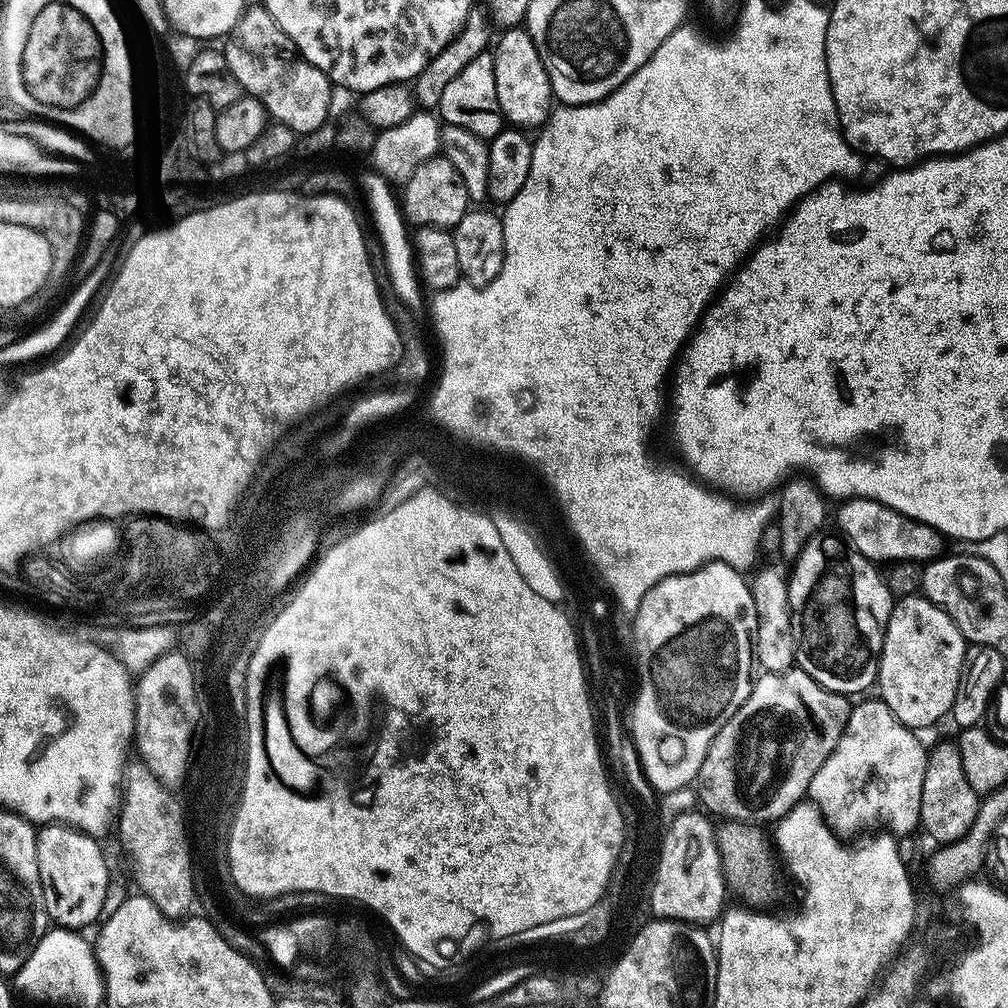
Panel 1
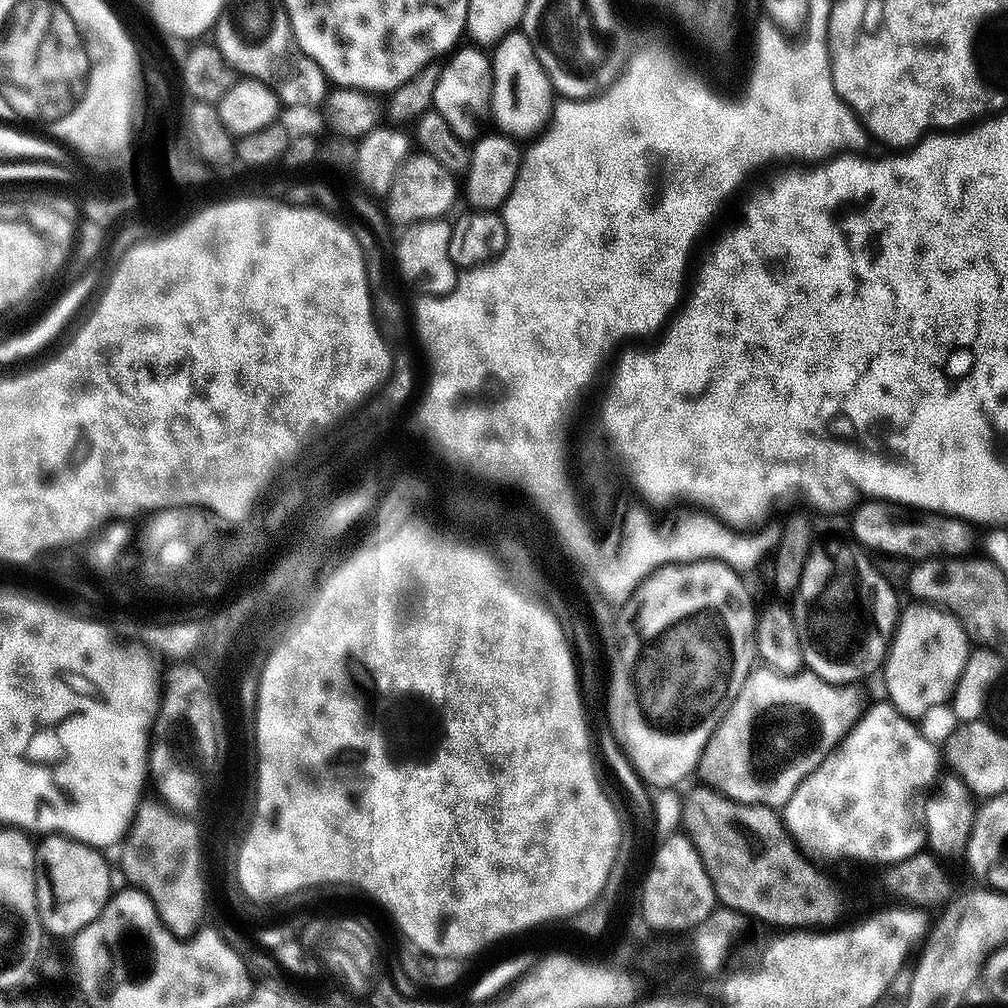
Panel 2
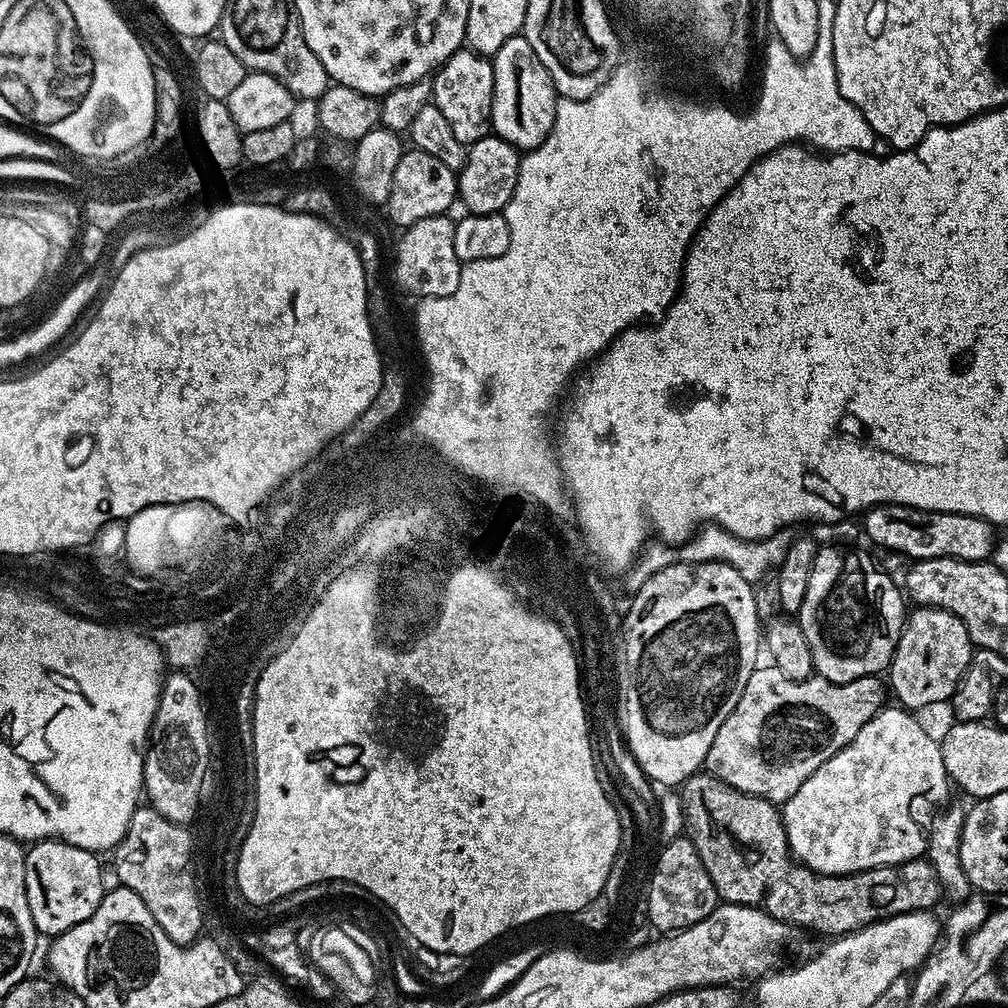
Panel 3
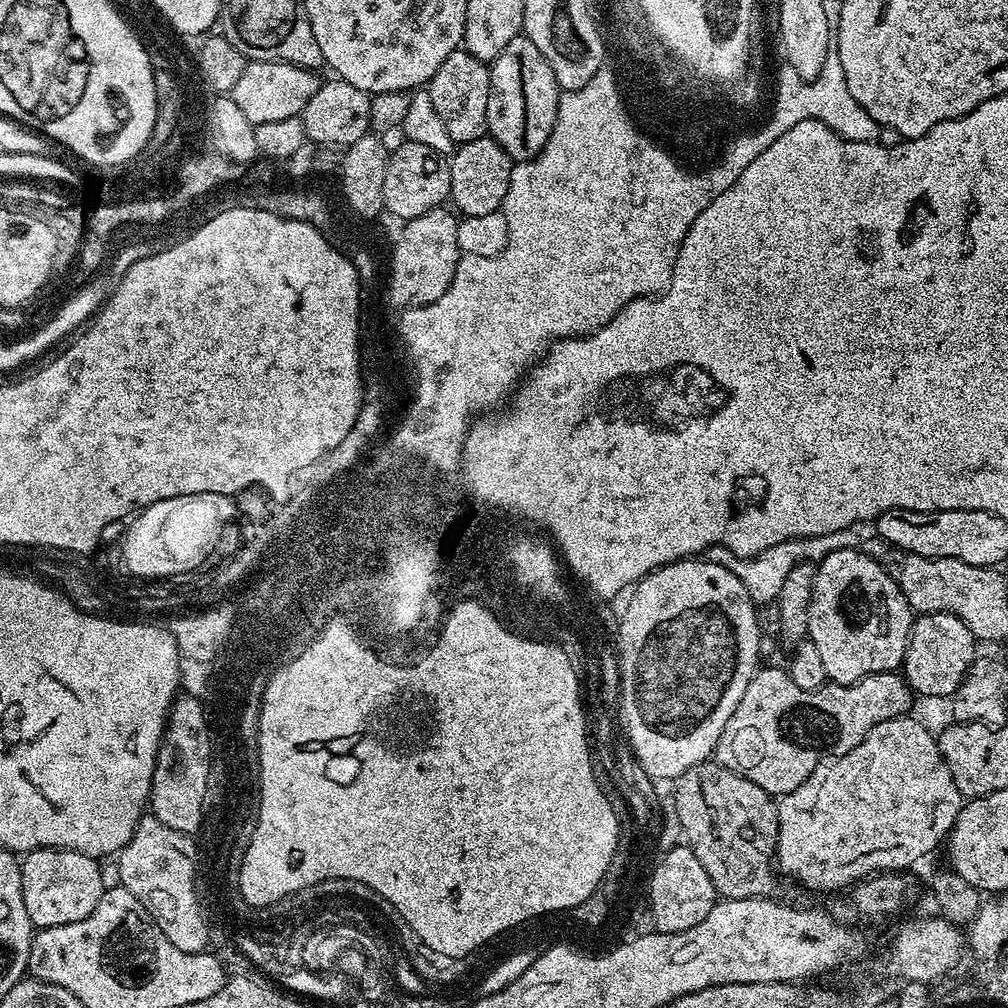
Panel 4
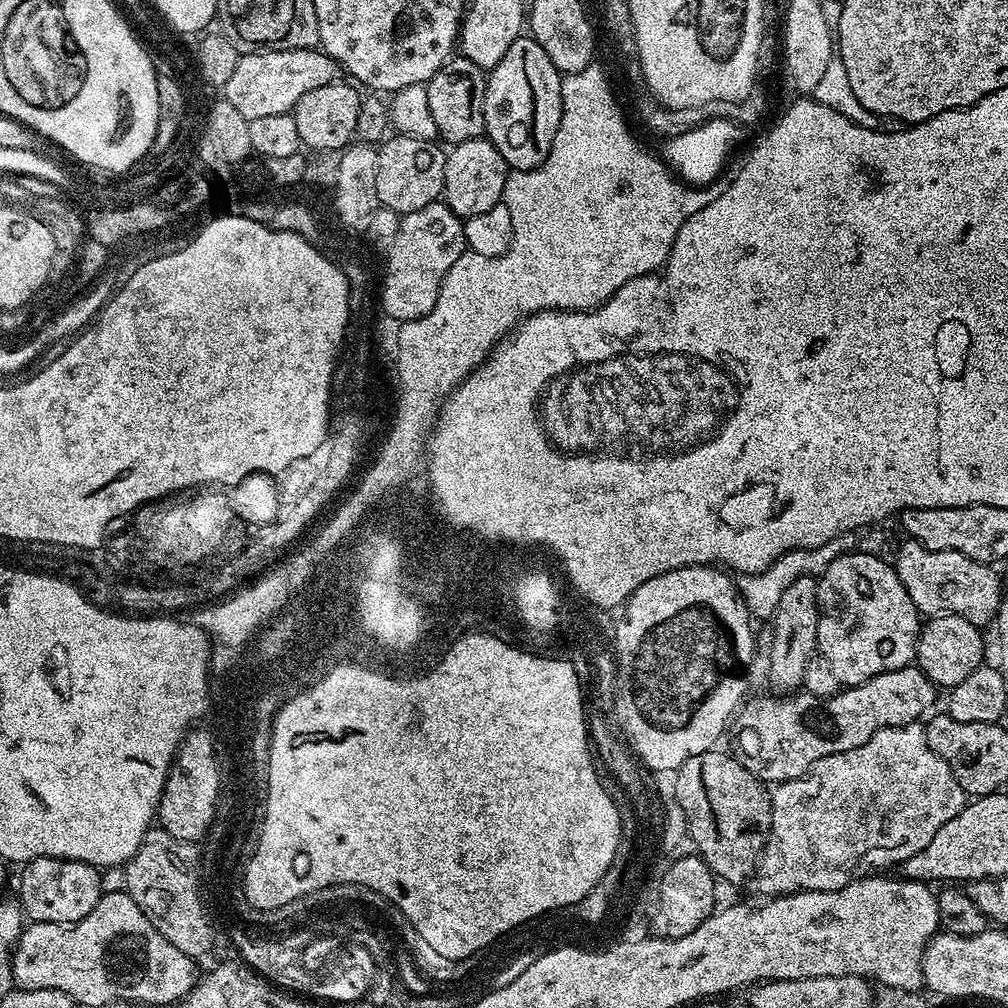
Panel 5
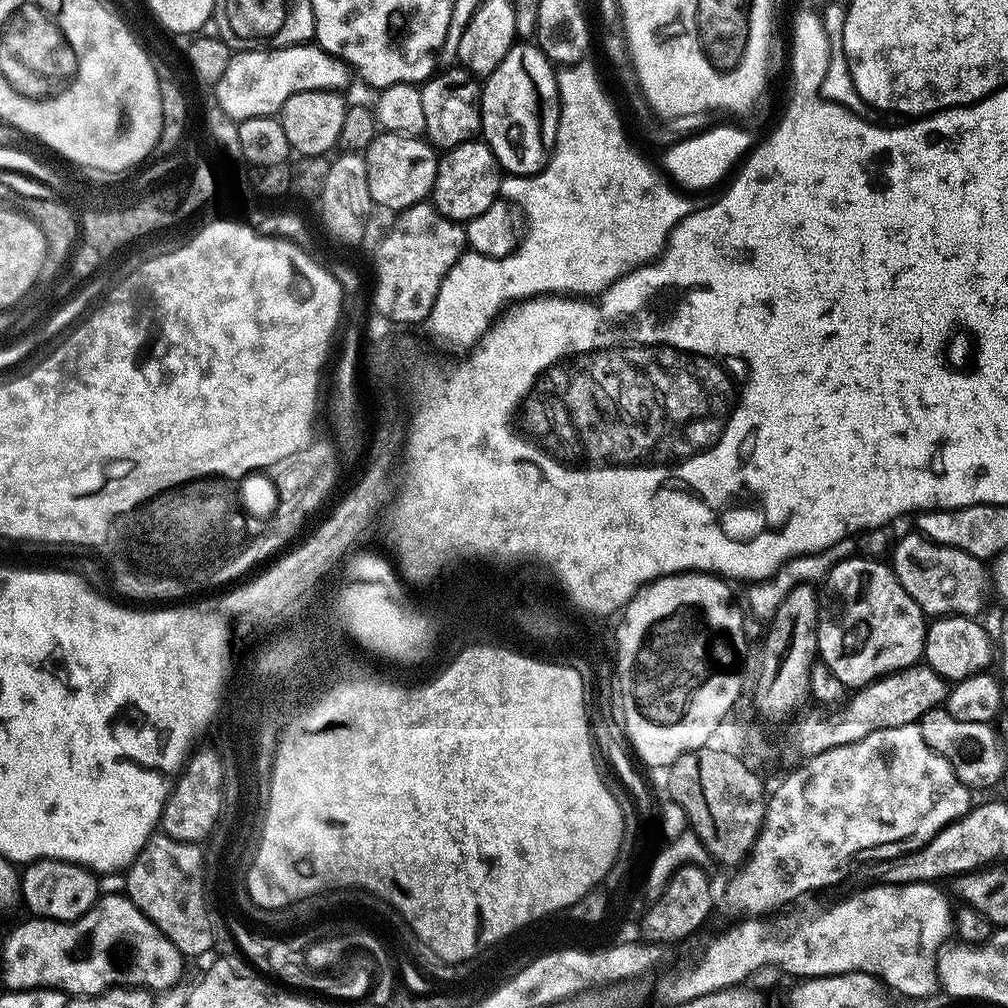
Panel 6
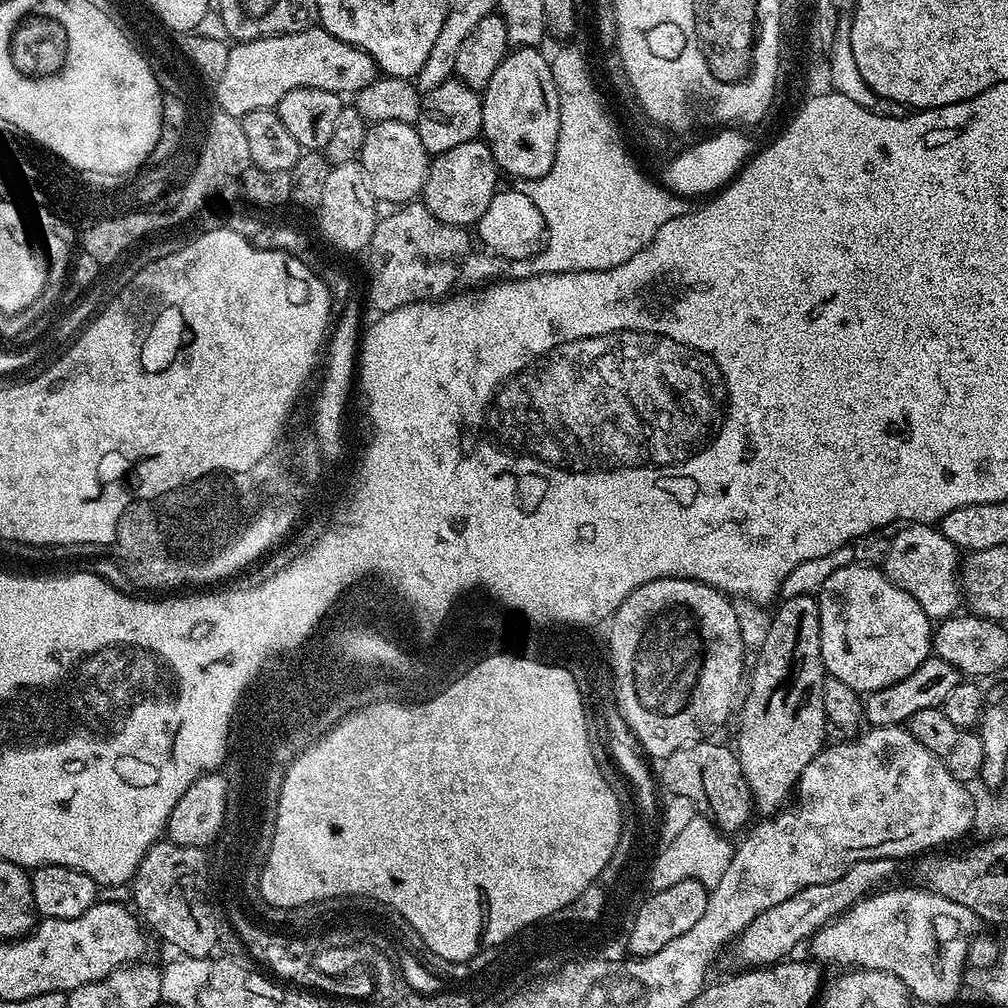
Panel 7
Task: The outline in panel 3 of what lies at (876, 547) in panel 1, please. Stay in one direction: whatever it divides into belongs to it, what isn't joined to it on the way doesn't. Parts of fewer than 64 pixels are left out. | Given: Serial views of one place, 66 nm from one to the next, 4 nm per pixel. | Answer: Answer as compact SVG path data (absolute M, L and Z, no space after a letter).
M877 504L867 509L862 516L862 532L873 540L873 545L900 552L913 561L947 556L955 560L987 561L998 543L997 529L982 518L953 512L927 512L904 504Z

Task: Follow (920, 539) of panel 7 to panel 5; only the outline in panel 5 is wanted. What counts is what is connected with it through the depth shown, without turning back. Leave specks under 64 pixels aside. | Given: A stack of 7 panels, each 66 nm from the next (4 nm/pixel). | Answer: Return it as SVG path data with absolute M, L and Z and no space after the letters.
M905 539L896 549L896 563L894 565L902 586L906 586L906 594L914 602L914 606L925 617L933 616L967 616L977 625L991 625L1000 609L1002 593L1000 580L996 577L996 568L991 564L983 564L974 558L966 558L966 554L958 554L954 550L930 550L922 546L917 540Z

